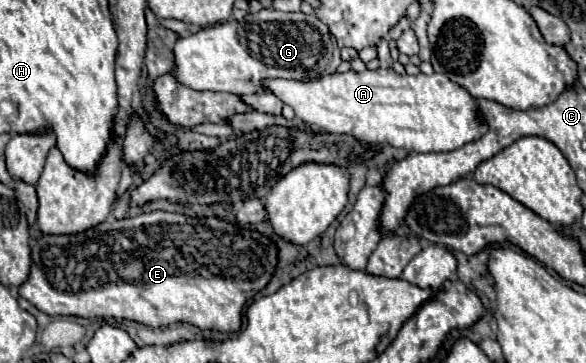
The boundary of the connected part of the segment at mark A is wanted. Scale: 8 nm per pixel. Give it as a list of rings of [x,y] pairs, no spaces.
[[[365,69],[363,73],[333,73],[329,77],[321,77],[311,83],[301,83],[301,81],[289,81],[289,79],[273,79],[265,81],[267,87],[285,103],[295,109],[295,115],[305,121],[311,127],[323,129],[327,133],[337,133],[337,135],[351,135],[361,143],[369,145],[393,145],[393,147],[403,147],[407,151],[453,151],[459,149],[461,145],[475,141],[485,133],[485,123],[477,117],[477,105],[475,99],[459,85],[449,81],[441,73],[433,75],[395,75],[393,71],[387,69],[377,69],[369,71]]]

